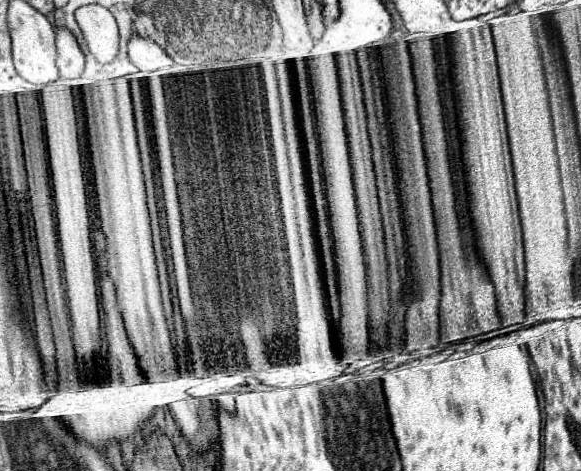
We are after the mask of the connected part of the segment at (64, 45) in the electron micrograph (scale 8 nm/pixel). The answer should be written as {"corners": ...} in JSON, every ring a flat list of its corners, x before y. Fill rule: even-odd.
{"corners":[[57,29,57,67,61,77,77,77,83,73,85,55,71,31]]}

